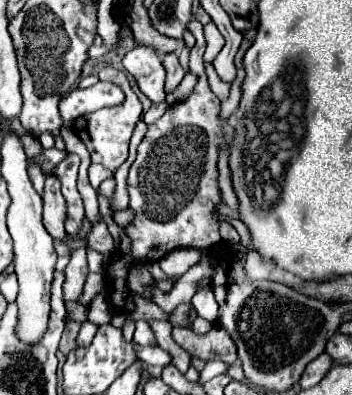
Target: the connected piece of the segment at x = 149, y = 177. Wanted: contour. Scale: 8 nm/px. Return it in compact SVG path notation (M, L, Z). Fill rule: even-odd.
M196 19L190 21L188 29L196 37L196 45L190 49L190 73L198 77L192 93L166 109L166 113L152 125L138 145L136 159L128 171L128 209L134 213L134 219L124 227L130 239L130 253L116 253L112 263L106 269L108 287L106 293L112 297L112 307L116 313L124 311L126 299L130 289L126 285L128 265L130 263L146 263L146 261L160 261L166 253L176 247L192 247L192 249L210 249L220 241L218 235L218 219L212 215L218 203L222 201L218 189L218 143L222 141L228 149L232 139L232 125L220 121L220 99L210 91L206 73L204 73L204 33L202 23ZM220 133L224 137L220 139ZM112 277L118 277L112 279Z

